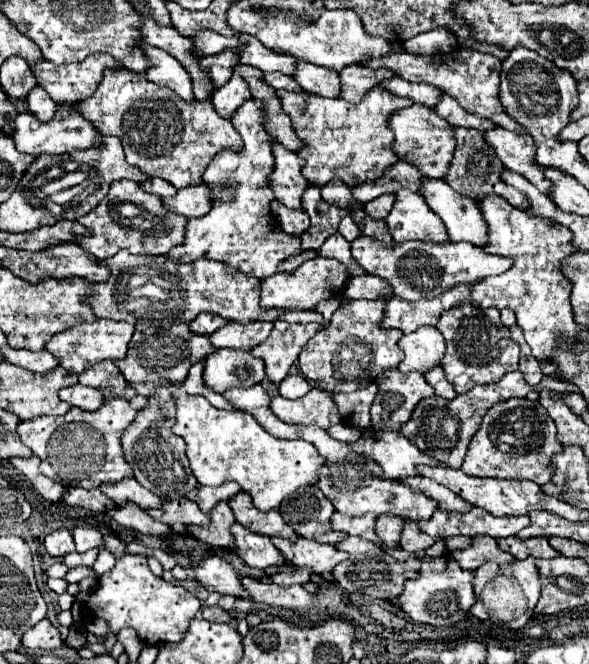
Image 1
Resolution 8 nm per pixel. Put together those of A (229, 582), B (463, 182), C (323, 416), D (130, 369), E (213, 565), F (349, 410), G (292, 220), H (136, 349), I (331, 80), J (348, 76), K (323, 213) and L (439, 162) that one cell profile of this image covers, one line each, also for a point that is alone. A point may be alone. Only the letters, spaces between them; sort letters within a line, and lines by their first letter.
A E
B
C
D H
F
G
I
J
K
L

